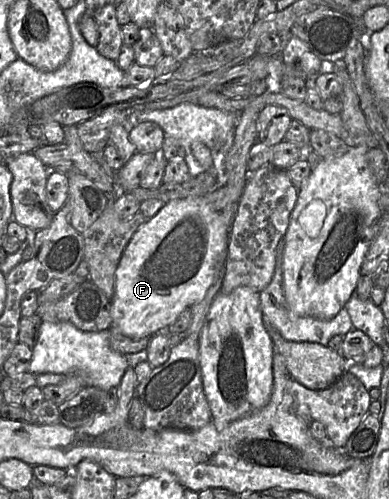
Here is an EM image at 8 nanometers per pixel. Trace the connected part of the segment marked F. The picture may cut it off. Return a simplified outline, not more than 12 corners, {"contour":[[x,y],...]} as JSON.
{"contour":[[171,199],[120,258],[112,326],[167,331],[226,265],[235,207]]}

